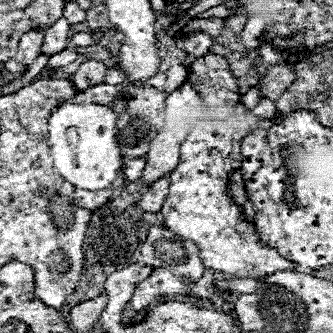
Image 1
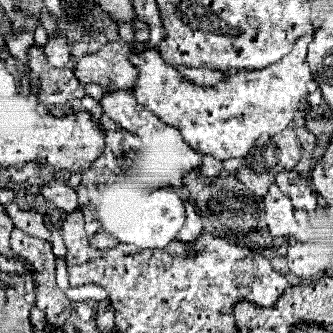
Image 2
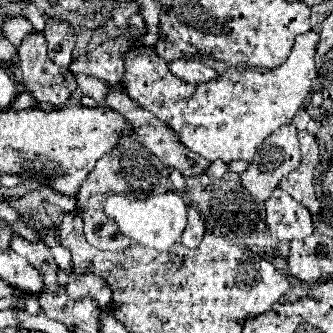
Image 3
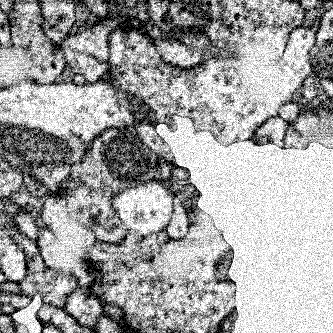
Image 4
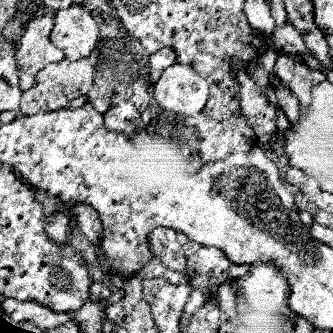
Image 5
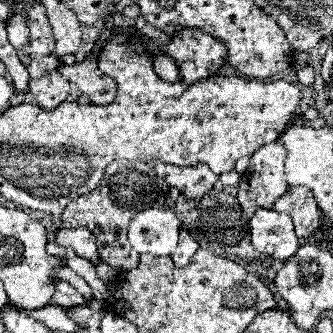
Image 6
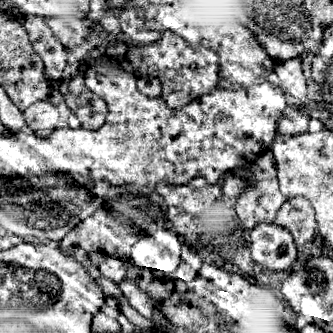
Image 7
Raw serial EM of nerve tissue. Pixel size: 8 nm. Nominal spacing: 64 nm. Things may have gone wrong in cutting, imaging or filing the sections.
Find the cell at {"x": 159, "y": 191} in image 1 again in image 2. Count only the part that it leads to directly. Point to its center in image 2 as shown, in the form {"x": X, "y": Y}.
{"x": 212, "y": 168}

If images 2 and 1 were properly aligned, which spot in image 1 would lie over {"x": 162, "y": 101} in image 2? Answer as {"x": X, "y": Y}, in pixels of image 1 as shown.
{"x": 202, "y": 143}

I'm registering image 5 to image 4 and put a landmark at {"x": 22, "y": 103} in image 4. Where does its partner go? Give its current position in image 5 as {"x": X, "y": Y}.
{"x": 244, "y": 242}

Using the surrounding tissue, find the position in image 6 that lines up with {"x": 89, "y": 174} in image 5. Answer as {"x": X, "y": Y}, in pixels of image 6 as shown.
{"x": 195, "y": 113}

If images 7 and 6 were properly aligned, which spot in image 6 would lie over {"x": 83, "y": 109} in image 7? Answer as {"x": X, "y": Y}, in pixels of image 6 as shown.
{"x": 94, "y": 86}

